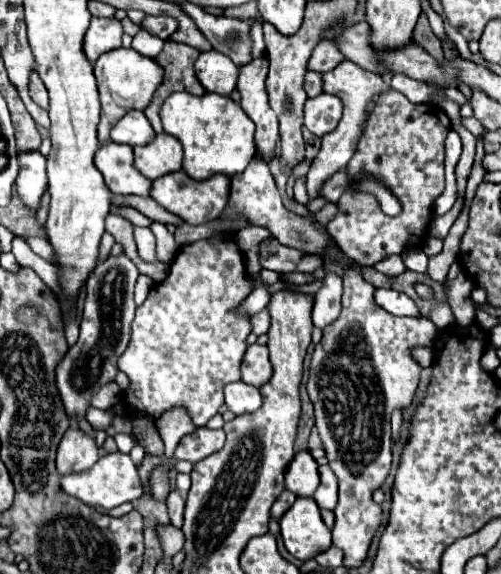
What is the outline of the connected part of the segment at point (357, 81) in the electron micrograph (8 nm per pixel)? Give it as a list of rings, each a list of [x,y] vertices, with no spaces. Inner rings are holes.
[[[342,61],[342,65],[338,65],[336,69],[324,73],[324,91],[342,99],[342,103],[344,103],[344,115],[342,115],[338,127],[322,137],[322,147],[320,147],[316,159],[312,161],[310,169],[308,169],[308,175],[306,175],[306,191],[308,191],[308,197],[310,199],[316,199],[320,195],[322,185],[336,171],[346,169],[346,165],[352,159],[352,155],[356,153],[356,145],[358,145],[358,141],[362,137],[362,129],[364,129],[366,117],[368,117],[368,105],[380,93],[386,93],[388,89],[390,89],[390,85],[384,83],[380,75],[362,69],[362,67],[354,65],[352,61]]]

